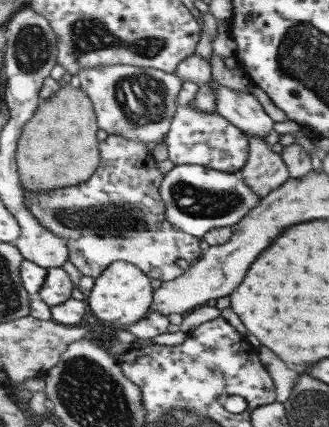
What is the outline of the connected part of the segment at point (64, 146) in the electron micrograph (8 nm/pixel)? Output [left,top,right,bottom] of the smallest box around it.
[16,80,102,192]

